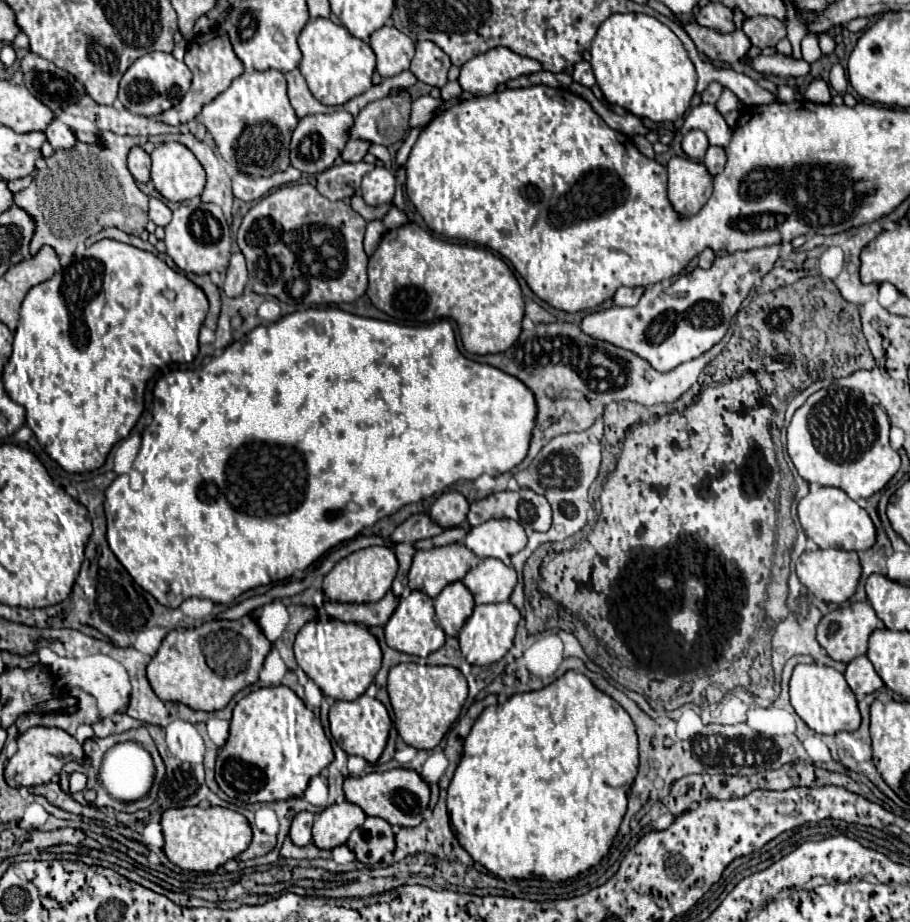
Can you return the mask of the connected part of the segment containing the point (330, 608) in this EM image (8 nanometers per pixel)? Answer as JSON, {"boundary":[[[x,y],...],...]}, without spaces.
{"boundary":[[[388,591],[380,601],[376,603],[332,603],[328,601],[324,607],[326,607],[326,613],[328,617],[332,619],[338,619],[338,621],[344,621],[344,623],[358,623],[358,625],[364,625],[364,627],[372,627],[372,625],[380,625],[384,627],[386,621],[390,619],[390,615],[394,613],[398,605],[398,599]]]}

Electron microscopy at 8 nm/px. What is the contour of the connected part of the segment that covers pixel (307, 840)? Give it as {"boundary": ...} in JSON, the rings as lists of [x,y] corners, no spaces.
{"boundary":[[[302,811],[294,817],[292,827],[290,827],[290,839],[296,845],[304,847],[312,843],[312,821],[314,821],[314,815],[310,811]]]}

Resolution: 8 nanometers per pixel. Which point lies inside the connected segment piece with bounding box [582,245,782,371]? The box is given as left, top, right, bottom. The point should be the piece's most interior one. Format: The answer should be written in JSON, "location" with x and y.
{"location":[669,326]}

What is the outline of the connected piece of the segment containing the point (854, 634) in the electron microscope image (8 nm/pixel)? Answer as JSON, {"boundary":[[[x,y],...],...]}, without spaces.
{"boundary":[[[868,601],[850,603],[846,607],[838,607],[832,613],[828,613],[828,615],[822,617],[822,621],[818,625],[818,643],[828,651],[828,655],[834,661],[850,663],[852,659],[856,659],[856,657],[860,657],[860,655],[866,653],[866,649],[868,649],[868,637],[876,629],[884,629],[884,623],[878,619],[878,615],[874,613],[872,605]]]}

